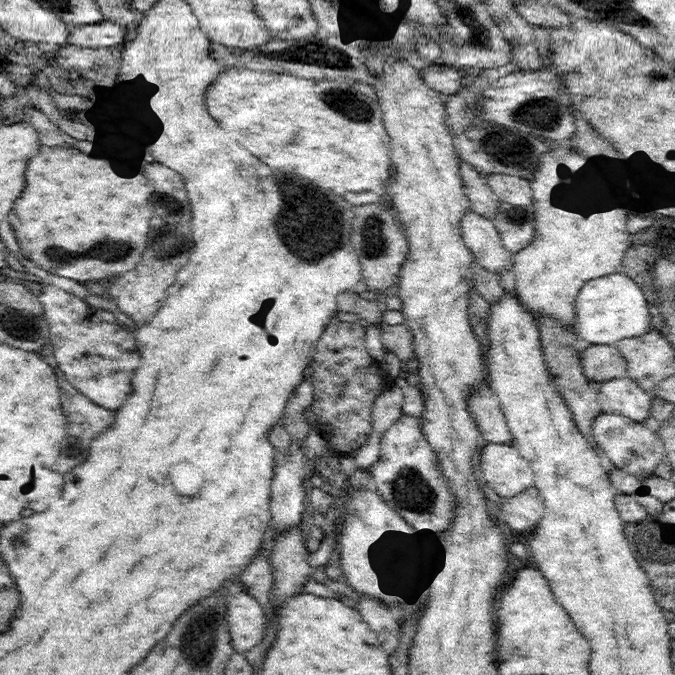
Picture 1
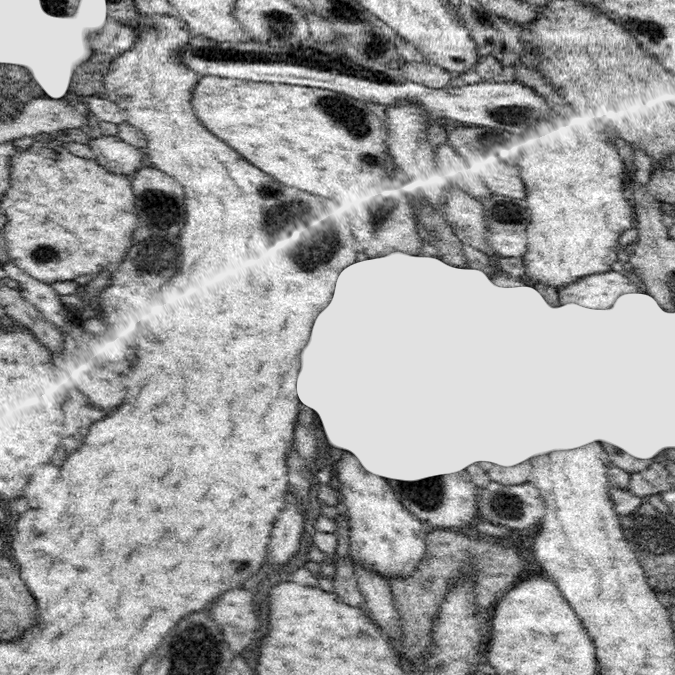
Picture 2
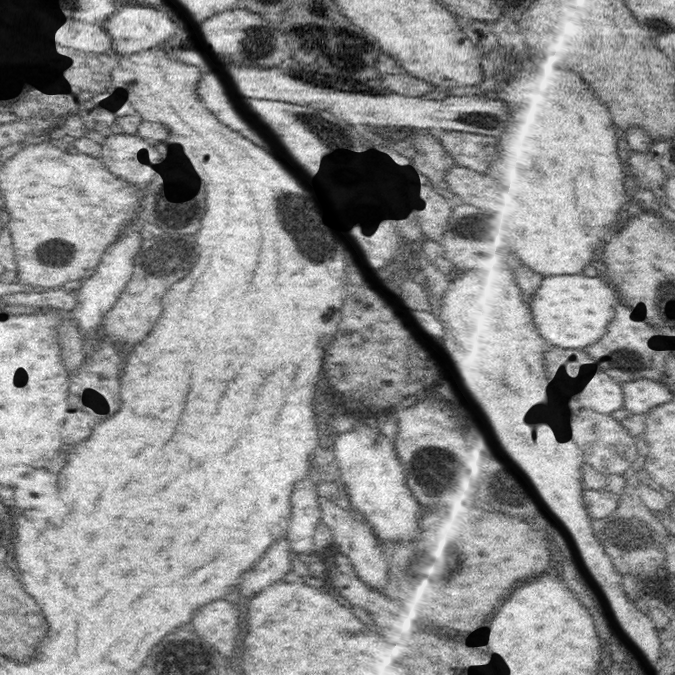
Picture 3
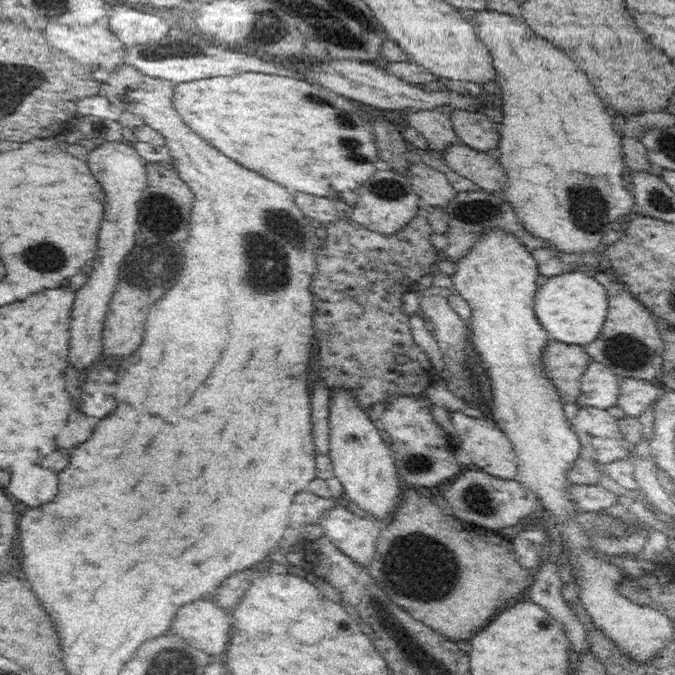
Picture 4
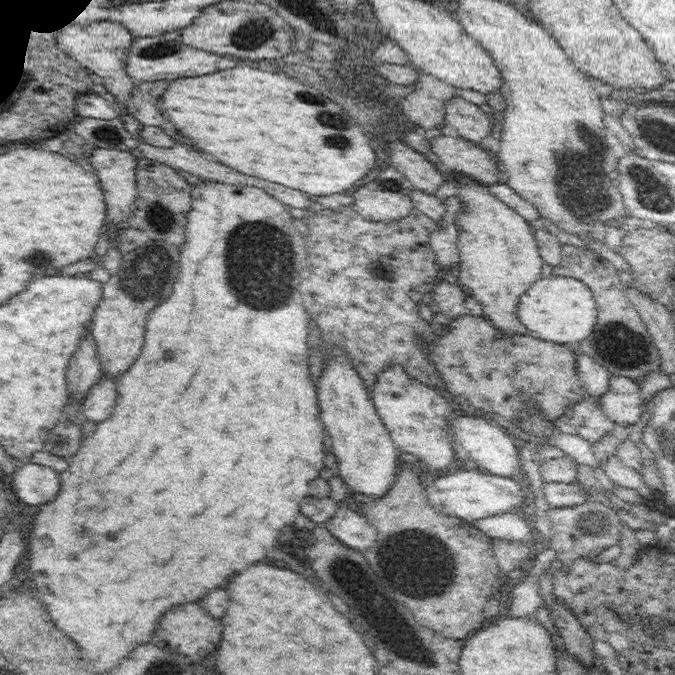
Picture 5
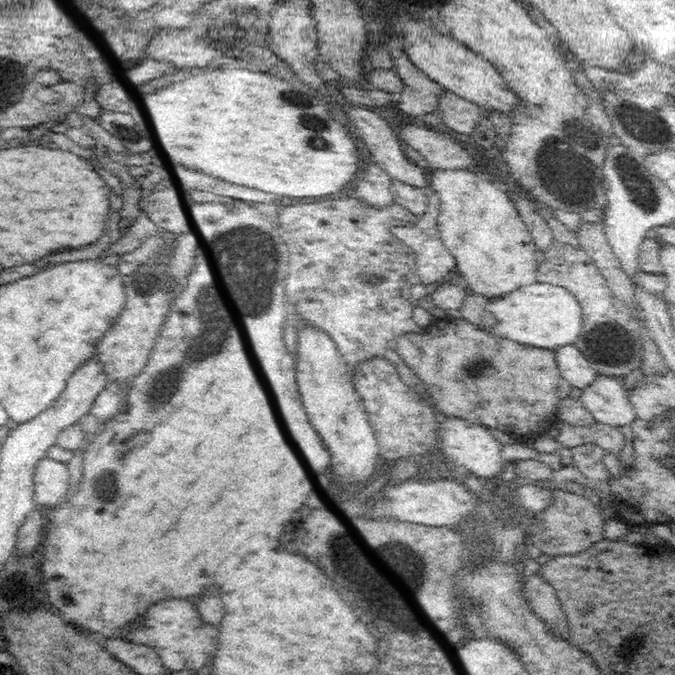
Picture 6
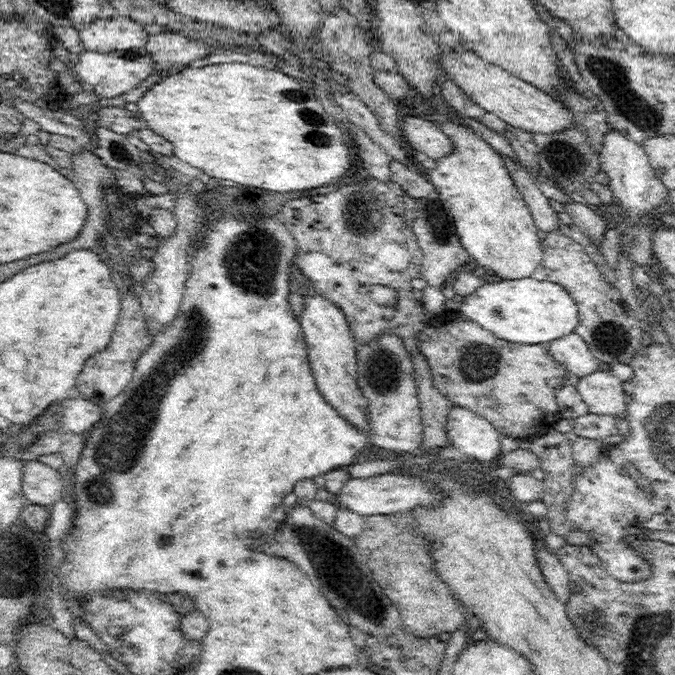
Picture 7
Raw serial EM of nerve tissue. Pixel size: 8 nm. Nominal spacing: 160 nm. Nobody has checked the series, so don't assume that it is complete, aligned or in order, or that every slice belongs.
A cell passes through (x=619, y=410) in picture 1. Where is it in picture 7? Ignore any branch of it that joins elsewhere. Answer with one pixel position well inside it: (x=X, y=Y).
(x=571, y=351)

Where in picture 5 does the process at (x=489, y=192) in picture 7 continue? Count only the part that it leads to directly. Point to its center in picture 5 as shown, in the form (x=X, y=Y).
(x=500, y=261)

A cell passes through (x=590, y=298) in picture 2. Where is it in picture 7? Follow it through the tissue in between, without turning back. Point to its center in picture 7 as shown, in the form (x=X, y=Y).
(x=530, y=312)

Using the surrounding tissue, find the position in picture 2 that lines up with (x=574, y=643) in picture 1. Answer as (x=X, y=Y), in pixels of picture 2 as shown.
(x=578, y=641)

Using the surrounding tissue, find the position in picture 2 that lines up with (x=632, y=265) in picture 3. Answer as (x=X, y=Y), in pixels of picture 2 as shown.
(x=645, y=261)

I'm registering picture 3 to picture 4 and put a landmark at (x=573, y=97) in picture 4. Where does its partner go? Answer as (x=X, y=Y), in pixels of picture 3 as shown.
(x=570, y=94)

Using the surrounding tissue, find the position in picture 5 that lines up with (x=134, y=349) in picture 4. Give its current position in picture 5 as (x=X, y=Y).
(x=134, y=349)

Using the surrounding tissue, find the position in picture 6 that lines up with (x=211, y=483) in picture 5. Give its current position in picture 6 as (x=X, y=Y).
(x=223, y=476)

